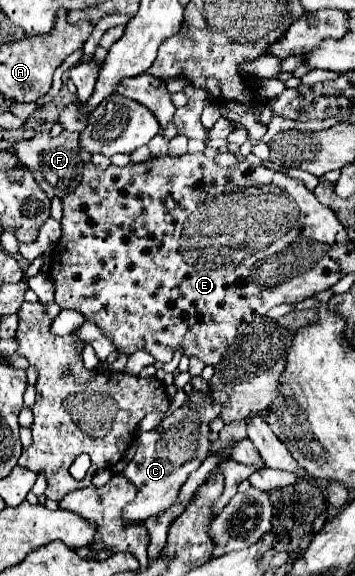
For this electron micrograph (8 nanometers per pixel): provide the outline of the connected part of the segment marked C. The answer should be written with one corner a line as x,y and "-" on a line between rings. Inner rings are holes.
194,392
190,396
190,404
162,420
156,432
142,432
138,436
136,456
122,470
122,476
130,484
134,484
138,492
134,502
124,508
122,524
142,524
150,516
162,514
178,500
180,488
186,482
188,474
200,468
200,464
208,456
208,422
212,422
218,414
220,406
214,400
208,400
208,396
204,396
202,392

